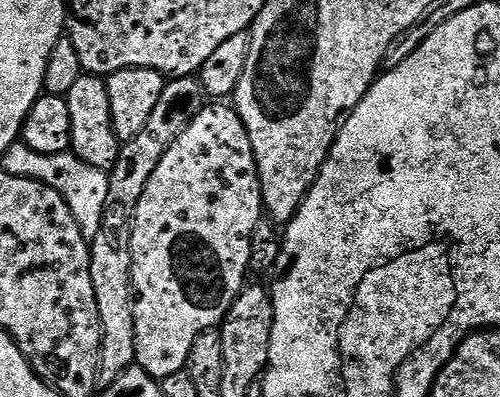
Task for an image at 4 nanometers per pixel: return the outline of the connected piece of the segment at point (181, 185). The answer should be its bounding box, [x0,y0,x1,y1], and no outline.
[129,101,263,380]

